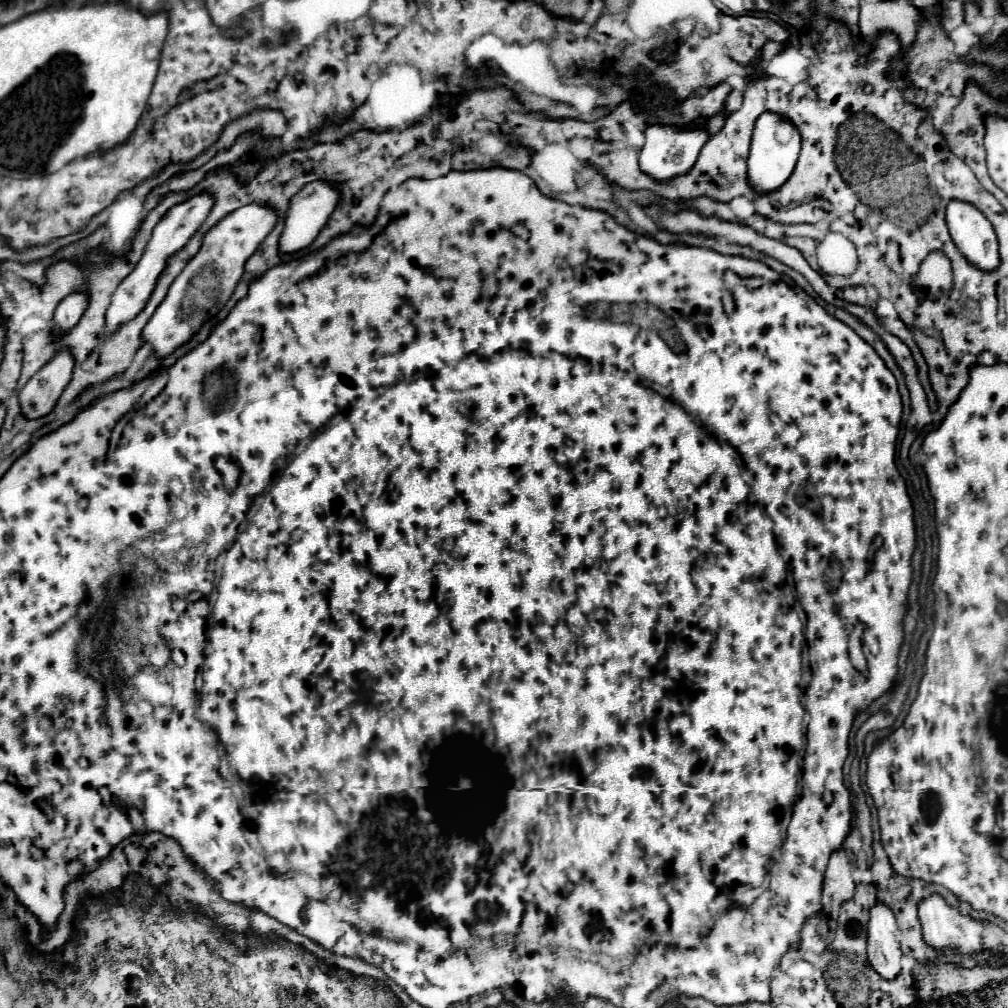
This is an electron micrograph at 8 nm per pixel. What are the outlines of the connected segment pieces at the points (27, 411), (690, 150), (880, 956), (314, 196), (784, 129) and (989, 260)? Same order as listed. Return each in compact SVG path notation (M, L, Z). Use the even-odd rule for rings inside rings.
M62 350L40 372L36 372L18 394L22 416L26 416L28 420L48 416L54 410L60 394L68 386L72 368L74 358L70 356L70 352Z
M704 118L698 120L698 126L700 128L686 130L684 134L676 132L672 126L648 126L646 132L644 132L646 134L646 144L640 150L640 170L644 174L648 174L650 178L658 180L658 182L668 182L676 176L688 174L694 168L702 146L708 140L708 134L704 130Z
M876 904L870 910L868 922L868 962L886 980L900 974L900 932L894 924L894 912L886 904Z
M314 182L314 184L306 184L306 188L302 188L292 200L290 200L290 208L286 212L286 220L284 220L284 230L280 234L278 246L282 254L294 254L306 246L312 244L312 240L318 236L318 232L324 228L324 224L328 222L330 214L334 212L336 204L338 204L338 192L334 192L334 188L330 188L330 184L322 184L322 182Z
M764 112L756 120L756 128L752 134L752 146L748 154L748 184L758 194L770 194L778 190L794 172L796 160L800 152L800 134L796 126L784 120L778 114Z
M952 200L946 208L946 222L956 248L982 272L1000 266L998 240L988 218L972 204Z

